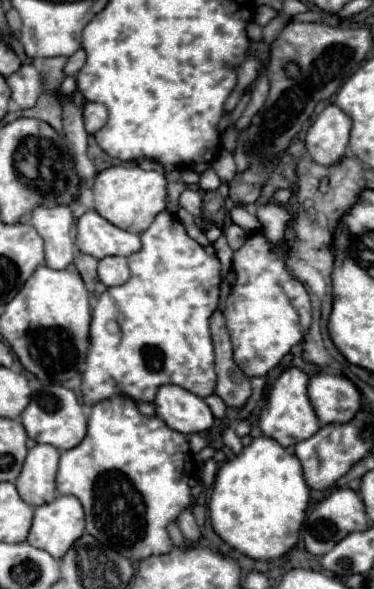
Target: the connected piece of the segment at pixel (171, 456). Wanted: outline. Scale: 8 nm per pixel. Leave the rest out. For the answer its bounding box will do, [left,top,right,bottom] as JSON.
[57,397,193,563]

